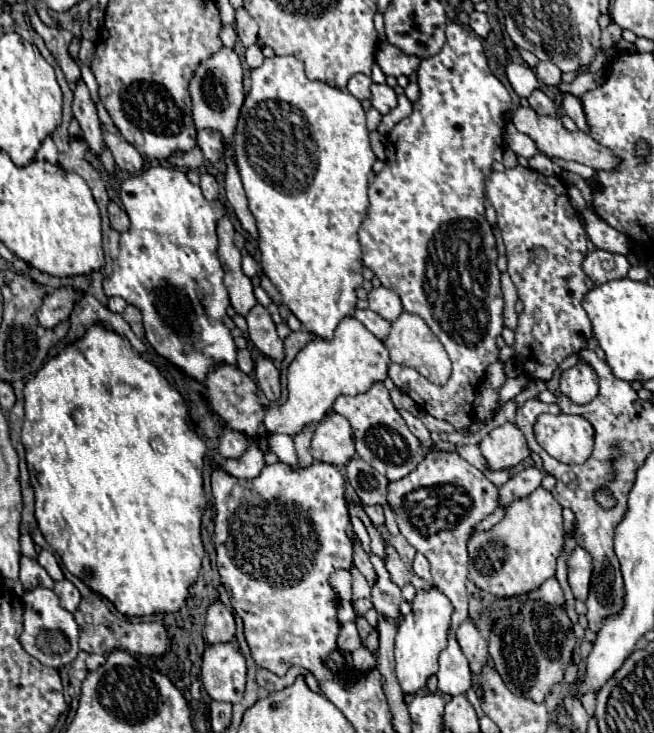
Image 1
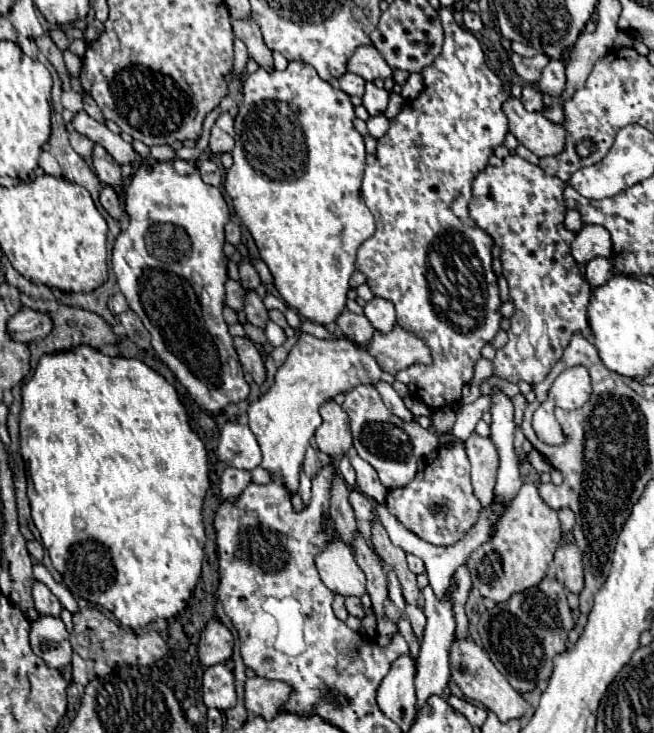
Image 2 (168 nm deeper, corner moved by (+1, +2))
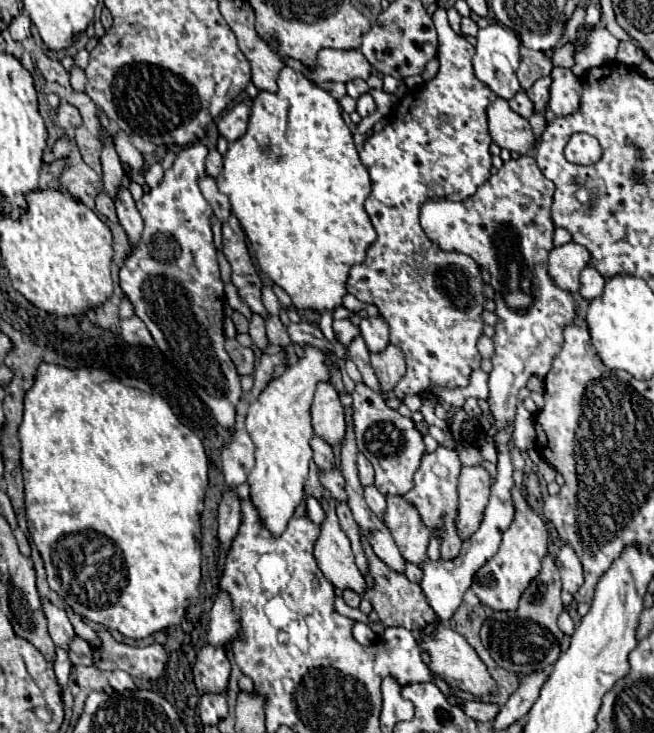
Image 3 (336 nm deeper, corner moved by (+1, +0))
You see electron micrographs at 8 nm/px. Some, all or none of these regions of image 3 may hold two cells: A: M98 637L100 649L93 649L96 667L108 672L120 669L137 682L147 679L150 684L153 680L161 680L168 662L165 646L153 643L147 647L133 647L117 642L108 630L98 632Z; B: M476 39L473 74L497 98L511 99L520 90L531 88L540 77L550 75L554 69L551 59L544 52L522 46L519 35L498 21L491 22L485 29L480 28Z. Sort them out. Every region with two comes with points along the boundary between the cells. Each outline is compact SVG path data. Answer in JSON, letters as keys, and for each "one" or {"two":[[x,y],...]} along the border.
{"A":"one","B":{"two":[[521,45],[519,47],[519,63],[515,75],[522,89]]}}

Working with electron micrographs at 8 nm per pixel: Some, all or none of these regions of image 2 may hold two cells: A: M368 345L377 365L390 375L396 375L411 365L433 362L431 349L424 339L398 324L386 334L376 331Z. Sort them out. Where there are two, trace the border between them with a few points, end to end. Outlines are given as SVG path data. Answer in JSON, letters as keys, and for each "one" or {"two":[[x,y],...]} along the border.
{"A":"one"}

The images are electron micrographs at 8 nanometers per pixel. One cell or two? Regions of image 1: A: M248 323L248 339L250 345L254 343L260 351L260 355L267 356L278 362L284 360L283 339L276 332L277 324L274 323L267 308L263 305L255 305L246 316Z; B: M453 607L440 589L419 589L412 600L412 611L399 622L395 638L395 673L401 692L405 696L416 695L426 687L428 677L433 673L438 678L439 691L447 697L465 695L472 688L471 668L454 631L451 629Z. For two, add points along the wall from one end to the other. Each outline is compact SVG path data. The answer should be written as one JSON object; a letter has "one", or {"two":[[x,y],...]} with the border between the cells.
{"A":"one","B":{"two":[[450,627],[446,633],[446,646],[438,655],[438,668],[435,673]]}}

